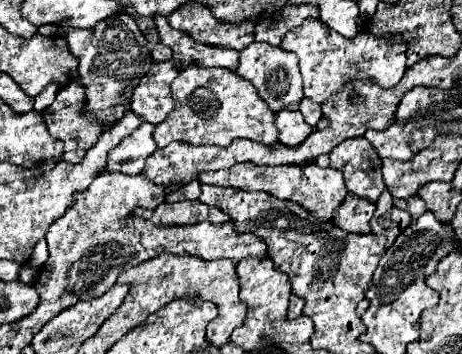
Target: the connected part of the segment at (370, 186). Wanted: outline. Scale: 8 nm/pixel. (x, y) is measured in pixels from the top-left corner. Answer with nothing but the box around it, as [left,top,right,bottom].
[330,139,384,203]

